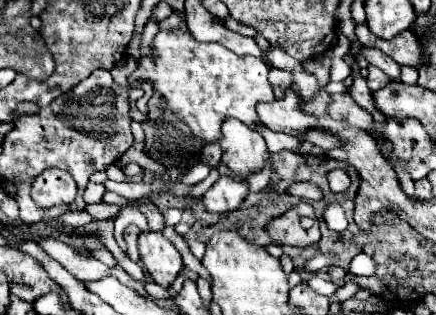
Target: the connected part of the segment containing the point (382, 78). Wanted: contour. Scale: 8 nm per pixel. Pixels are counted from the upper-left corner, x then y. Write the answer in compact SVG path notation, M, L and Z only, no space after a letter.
M369 65L367 71L369 71L367 83L369 83L369 89L371 89L371 91L377 91L377 89L385 87L385 85L391 81L391 79L389 79L389 77L379 69L379 67L375 67L375 65Z

